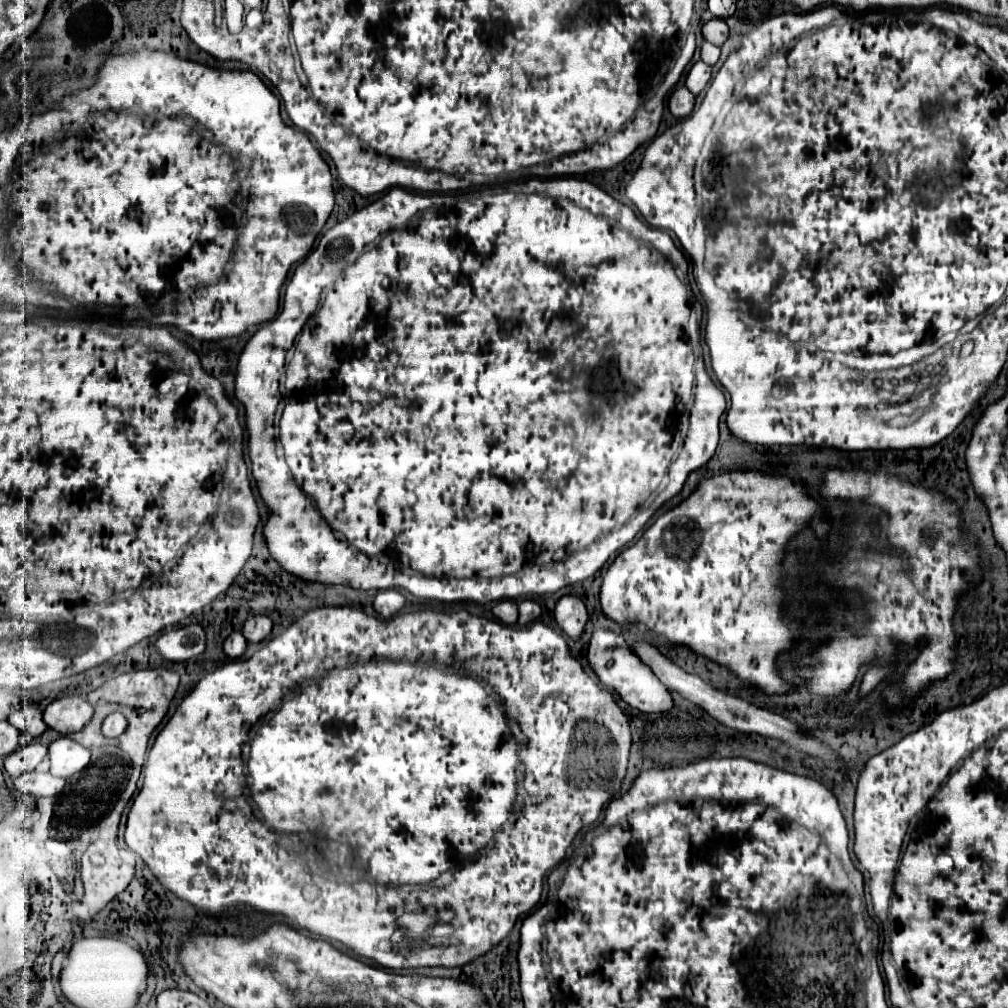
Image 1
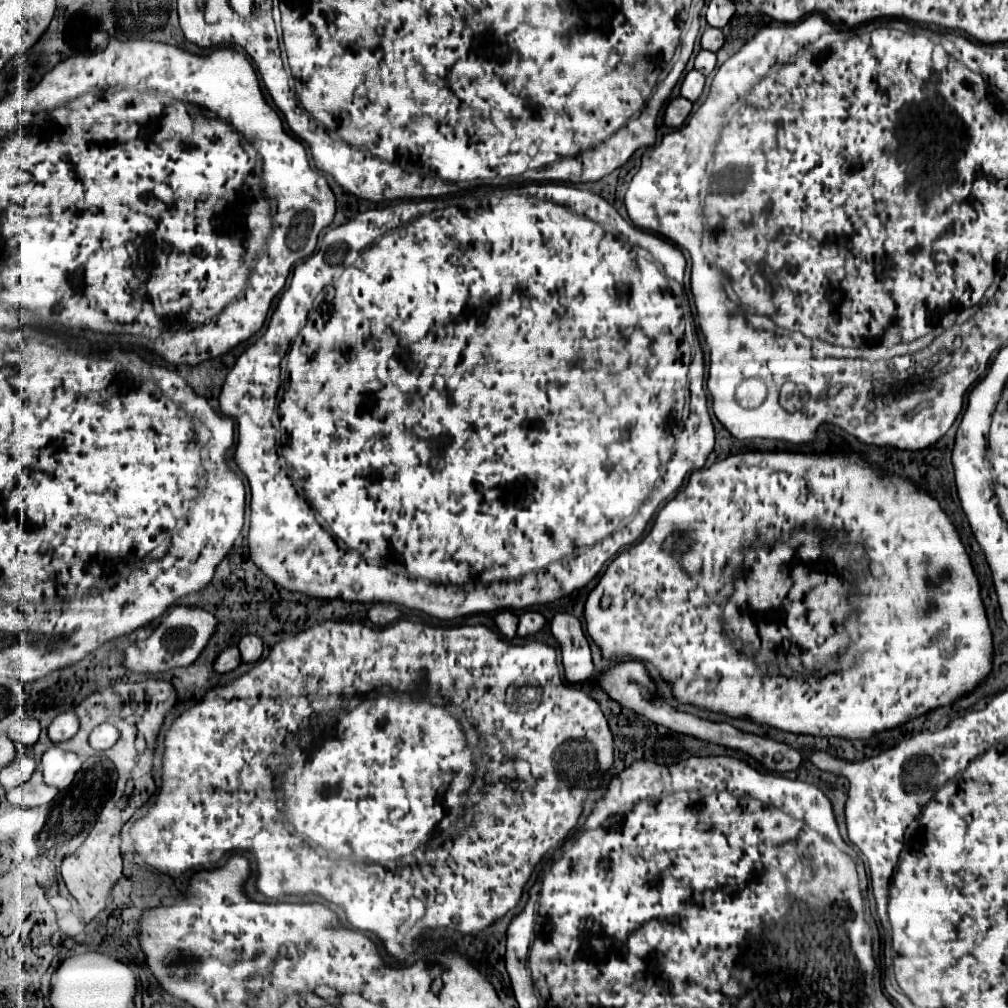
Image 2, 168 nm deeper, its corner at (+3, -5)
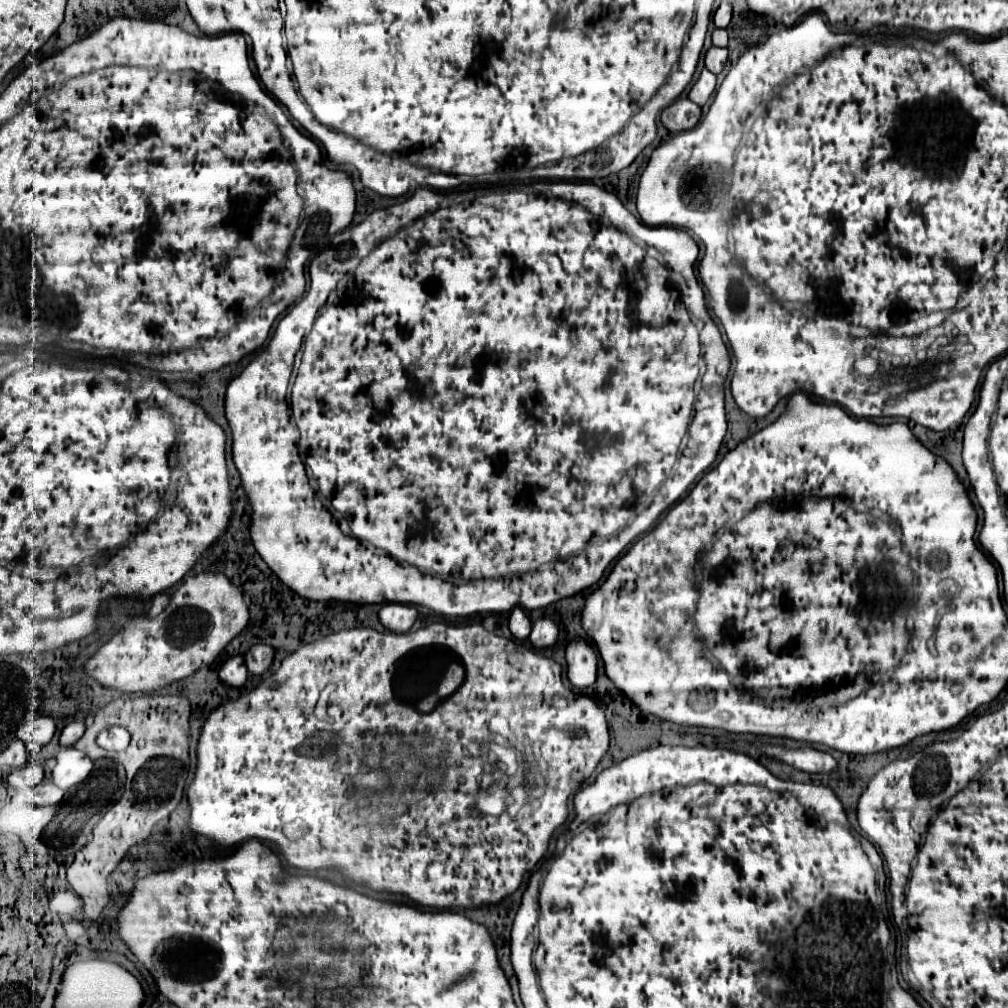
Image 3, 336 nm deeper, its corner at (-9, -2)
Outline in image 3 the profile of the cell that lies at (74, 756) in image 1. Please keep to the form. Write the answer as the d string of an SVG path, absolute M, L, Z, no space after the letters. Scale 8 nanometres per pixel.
M66 747L56 755L56 767L52 769L52 783L60 789L70 789L82 783L92 771L92 761L78 749Z

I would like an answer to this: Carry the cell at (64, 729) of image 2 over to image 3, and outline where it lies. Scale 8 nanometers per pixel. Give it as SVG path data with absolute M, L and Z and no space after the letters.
M72 721L62 729L60 745L62 747L72 747L82 735L84 735L84 721Z

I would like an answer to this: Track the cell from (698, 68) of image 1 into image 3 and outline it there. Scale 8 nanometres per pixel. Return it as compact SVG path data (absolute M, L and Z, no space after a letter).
M702 69L702 73L700 73L698 81L692 85L692 89L690 89L688 97L690 97L694 103L704 105L704 103L708 101L708 97L712 95L714 87L716 87L716 75L714 75L714 73L710 73L708 69Z

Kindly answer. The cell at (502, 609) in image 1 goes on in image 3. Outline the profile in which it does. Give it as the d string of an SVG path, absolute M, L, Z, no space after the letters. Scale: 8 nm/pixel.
M514 609L512 615L510 615L510 633L512 633L516 639L524 641L524 639L528 639L530 629L532 629L532 623L530 623L530 619L524 615L524 611L522 611L522 609Z

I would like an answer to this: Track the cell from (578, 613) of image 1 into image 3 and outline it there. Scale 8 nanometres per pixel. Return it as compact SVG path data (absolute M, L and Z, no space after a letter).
M574 639L566 649L566 663L568 663L568 681L576 689L586 689L596 681L598 659L592 645L584 639Z

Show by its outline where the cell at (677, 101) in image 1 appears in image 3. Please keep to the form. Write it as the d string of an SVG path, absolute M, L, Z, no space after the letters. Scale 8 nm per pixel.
M682 97L674 101L670 107L666 107L666 111L662 111L660 121L670 133L688 131L700 121L700 107L688 97Z

